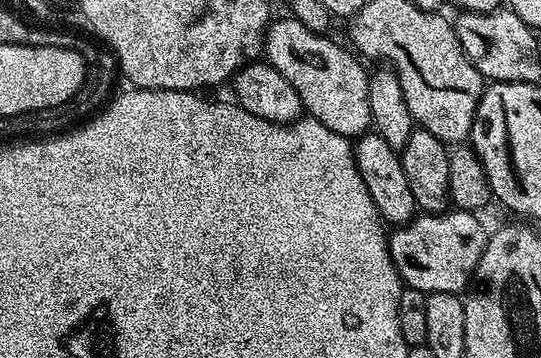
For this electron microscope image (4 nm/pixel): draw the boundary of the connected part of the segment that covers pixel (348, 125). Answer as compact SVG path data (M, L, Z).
M294 16L269 21L268 29L264 35L263 57L268 65L274 67L298 92L300 105L306 111L307 117L320 122L330 132L338 132L344 138L355 140L365 133L372 125L372 113L370 112L370 96L368 95L369 71L364 70L365 63L351 49L343 50L336 42L331 42L328 34L310 32L306 24L302 24Z

